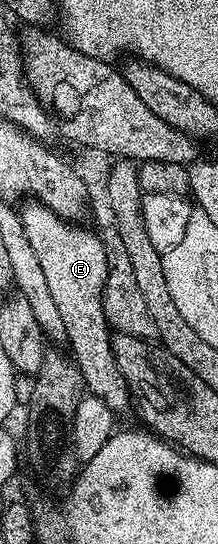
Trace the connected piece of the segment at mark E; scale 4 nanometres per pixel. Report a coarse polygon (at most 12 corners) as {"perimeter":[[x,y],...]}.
{"perimeter":[[47,206],[19,215],[86,389],[121,414],[100,235]]}

